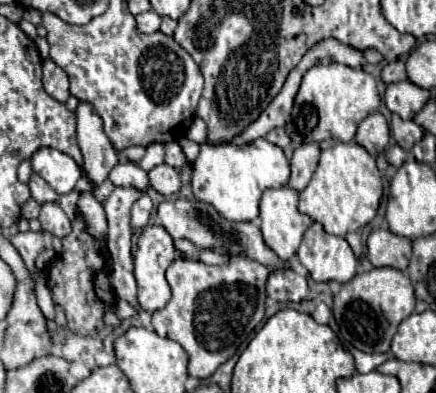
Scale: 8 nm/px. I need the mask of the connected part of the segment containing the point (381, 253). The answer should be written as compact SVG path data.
M382 229L370 233L366 247L368 247L366 257L374 267L394 267L406 271L412 257L410 239Z

